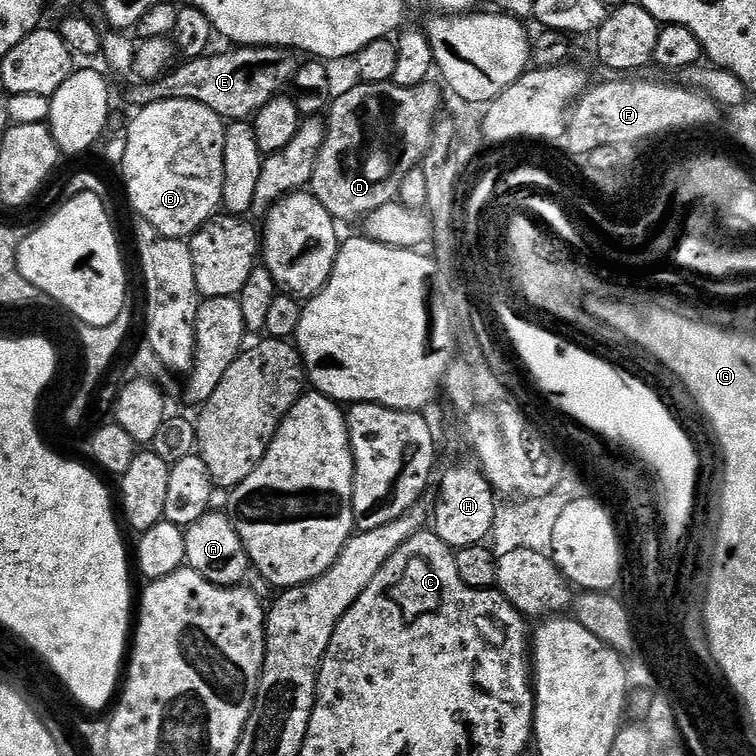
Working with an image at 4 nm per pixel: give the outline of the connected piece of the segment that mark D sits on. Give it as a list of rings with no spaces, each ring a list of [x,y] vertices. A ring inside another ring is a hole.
[[[356,82],[353,88],[346,89],[341,96],[339,93],[333,99],[326,113],[324,145],[318,154],[318,162],[314,166],[310,185],[312,195],[318,198],[318,202],[322,202],[322,206],[326,206],[333,220],[363,221],[379,207],[399,197],[406,174],[410,174],[410,170],[423,161],[432,144],[436,125],[441,119],[440,107],[444,104],[444,96],[440,93],[441,85],[432,83],[425,82],[413,88],[403,88],[391,82],[386,84]]]

